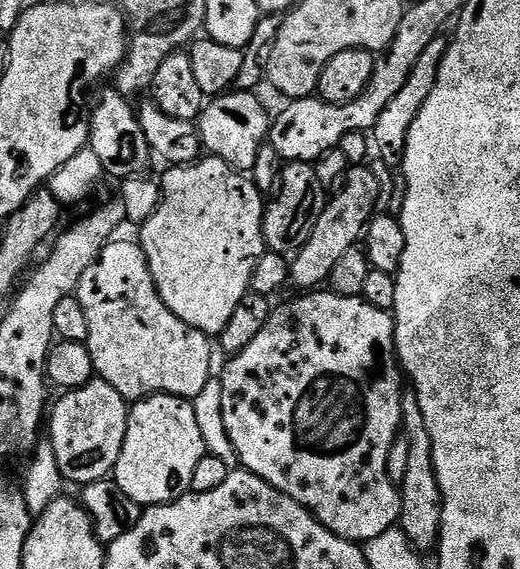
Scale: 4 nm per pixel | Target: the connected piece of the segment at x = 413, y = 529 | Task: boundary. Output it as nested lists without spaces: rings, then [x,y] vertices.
[[[413,390],[404,391],[401,402],[403,411],[402,431],[409,442],[409,463],[405,469],[405,478],[401,485],[401,514],[398,527],[416,549],[424,550],[436,543],[439,539],[441,514],[443,513],[443,495],[437,482],[437,474],[433,466],[433,450],[431,439],[425,430],[425,414],[421,414],[421,402],[417,402],[417,394]]]

